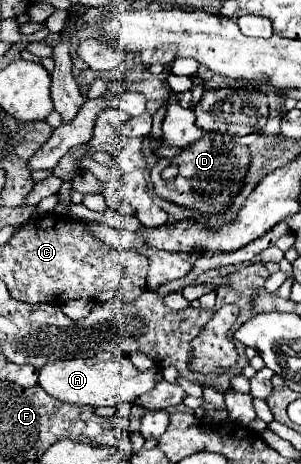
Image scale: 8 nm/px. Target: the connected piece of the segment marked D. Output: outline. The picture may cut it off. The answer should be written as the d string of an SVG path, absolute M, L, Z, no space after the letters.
M215 133L215 135L203 135L201 139L183 147L181 153L171 159L171 163L179 167L179 177L175 181L171 183L161 181L159 177L161 173L151 173L149 177L159 199L187 207L201 215L211 215L225 211L231 205L233 197L239 195L251 165L251 151L247 145L239 145L229 135Z

